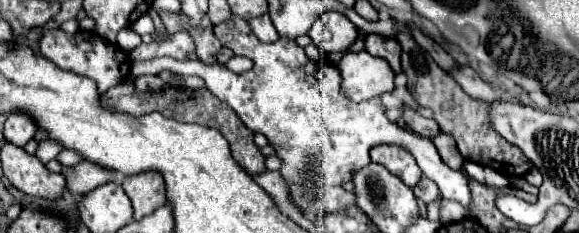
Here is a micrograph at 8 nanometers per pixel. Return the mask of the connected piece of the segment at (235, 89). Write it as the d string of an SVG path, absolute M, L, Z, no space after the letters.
M232 16L226 22L214 26L216 38L234 50L234 54L248 56L254 66L248 72L236 74L222 64L202 64L202 62L180 62L174 58L156 58L150 62L134 62L132 74L160 74L162 70L172 70L182 76L200 76L206 88L226 102L250 128L252 132L262 132L270 144L276 148L282 160L282 176L290 184L292 200L304 210L304 214L324 214L338 212L344 206L356 204L354 194L342 190L342 182L350 180L354 170L370 162L370 148L378 144L398 144L406 148L418 162L422 174L436 182L444 200L460 202L464 208L470 206L468 178L448 168L436 146L422 136L412 134L406 128L390 122L384 114L380 98L366 102L352 102L342 94L340 72L330 62L322 64L318 60L306 58L304 50L290 40L278 38L274 44L262 44L248 28L246 20Z

